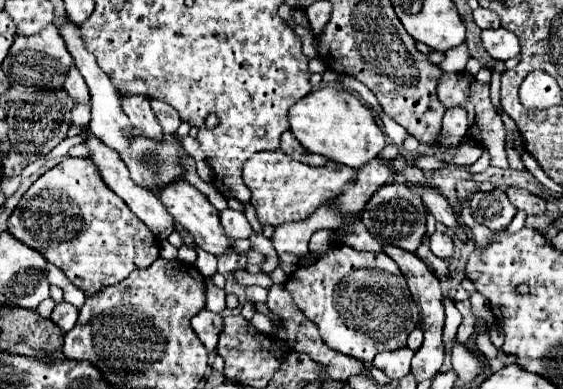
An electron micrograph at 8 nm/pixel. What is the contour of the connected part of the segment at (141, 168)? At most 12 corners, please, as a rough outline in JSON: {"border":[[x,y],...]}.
{"border":[[79,27],[61,35],[91,93],[89,135],[151,191],[185,179],[179,135],[135,137]]}

